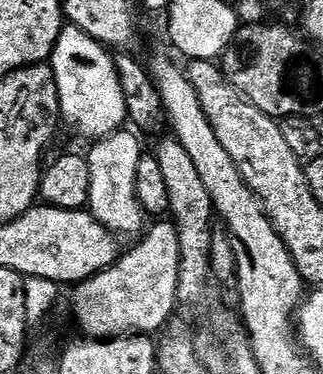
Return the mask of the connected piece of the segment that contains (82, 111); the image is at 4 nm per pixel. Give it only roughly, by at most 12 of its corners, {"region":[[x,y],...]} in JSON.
{"region":[[78,29],[49,65],[62,118],[88,141],[128,122],[112,52]]}

